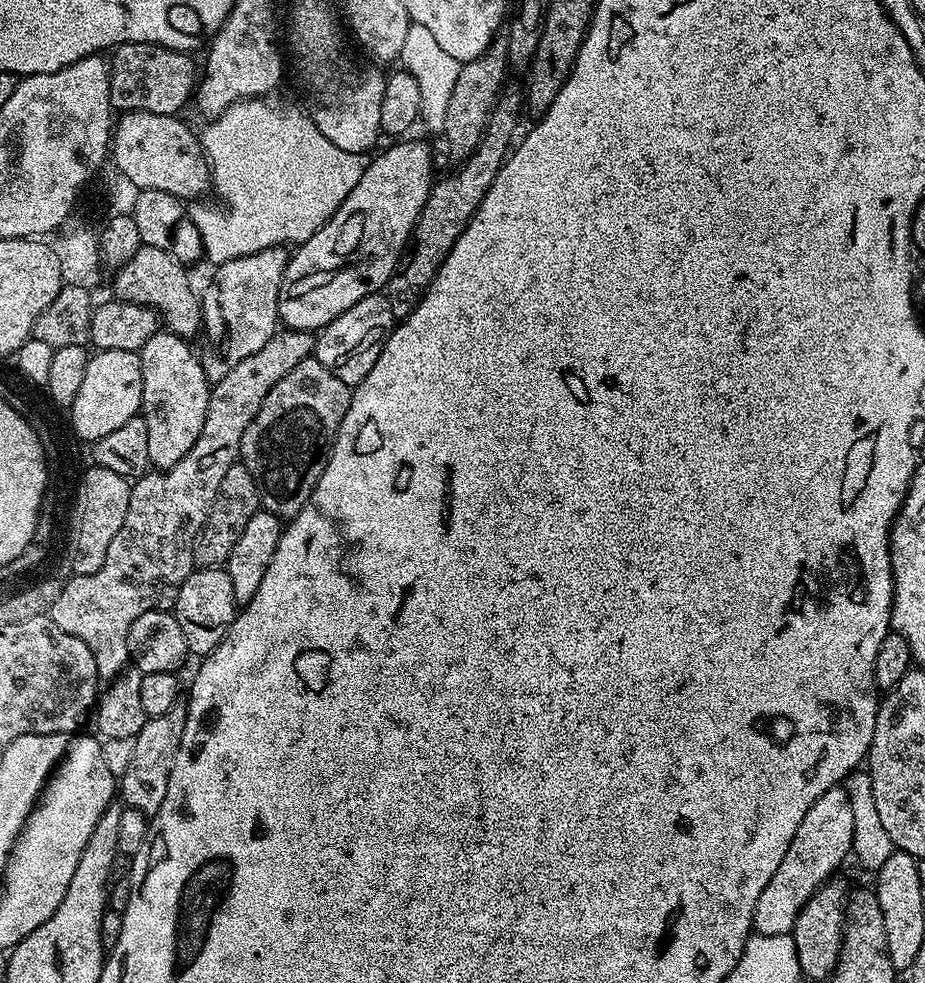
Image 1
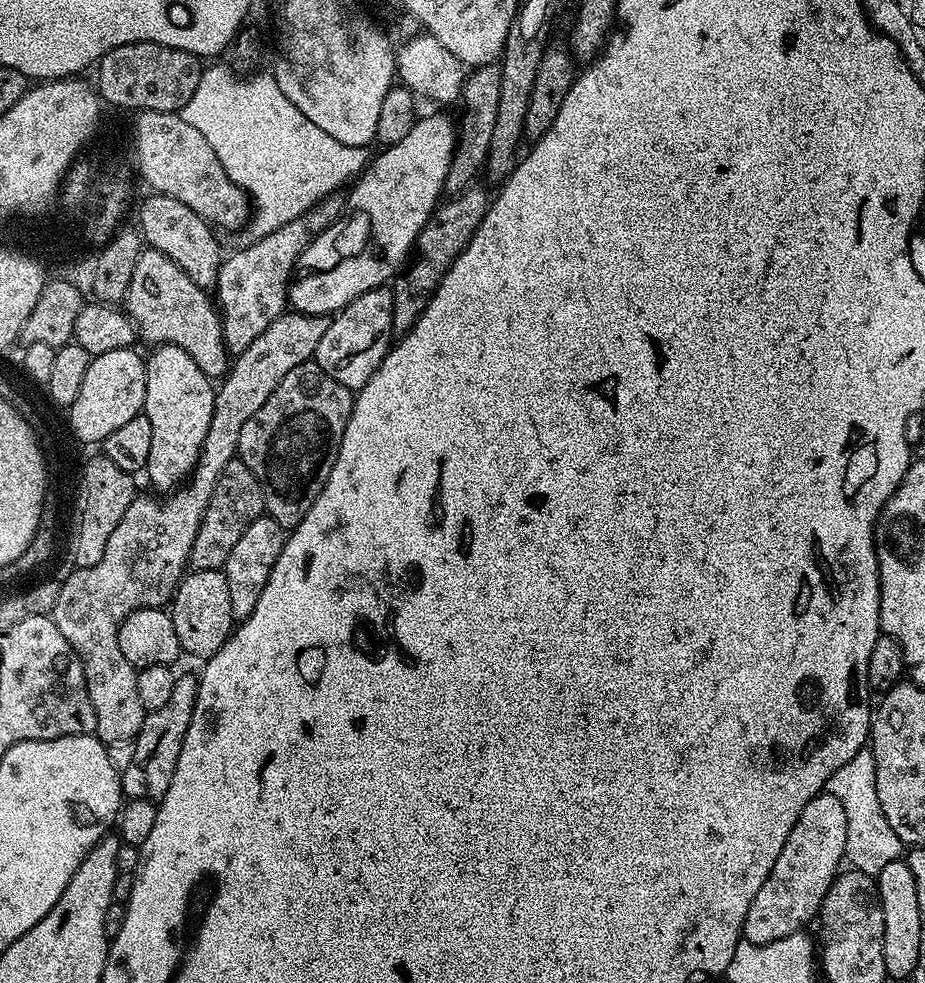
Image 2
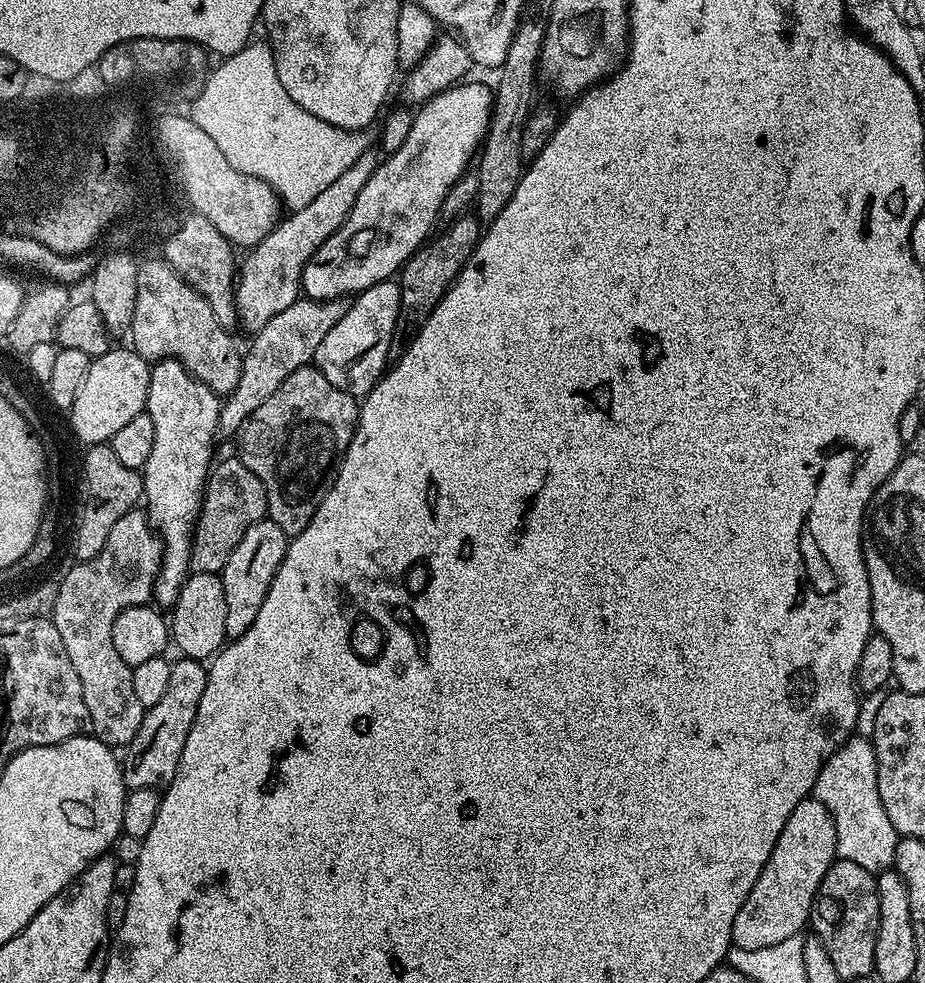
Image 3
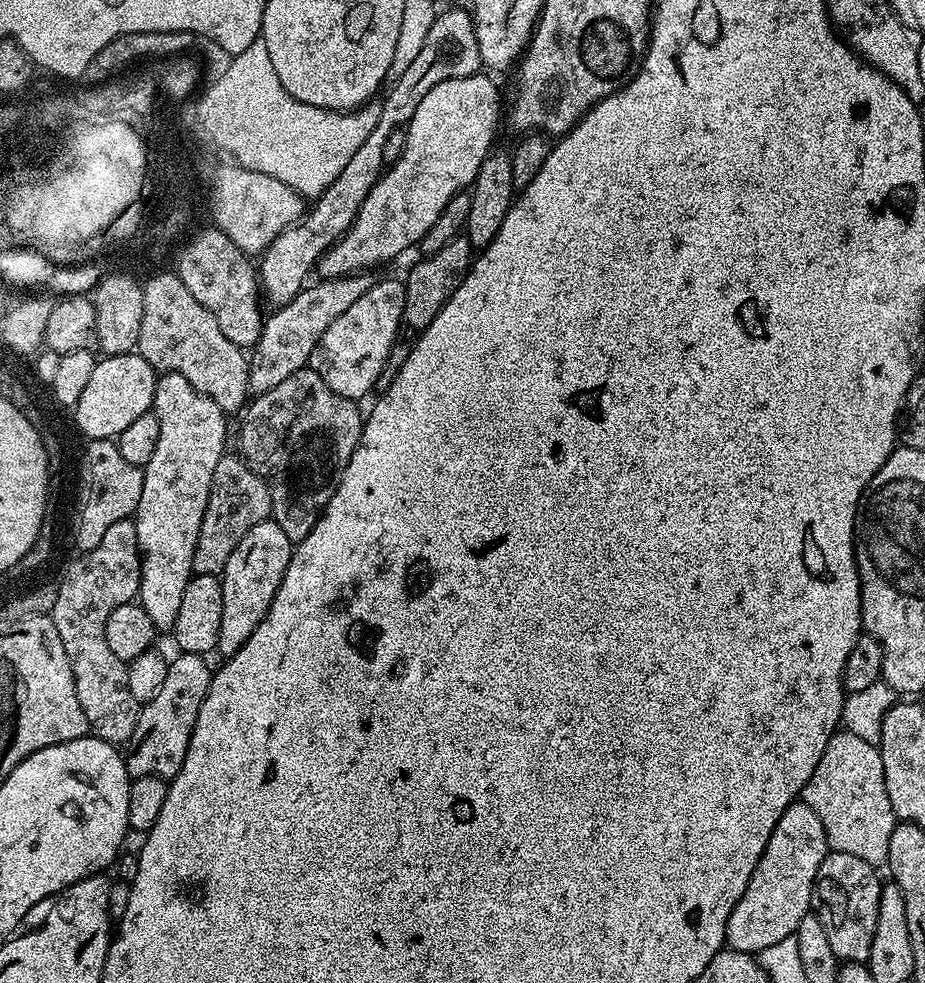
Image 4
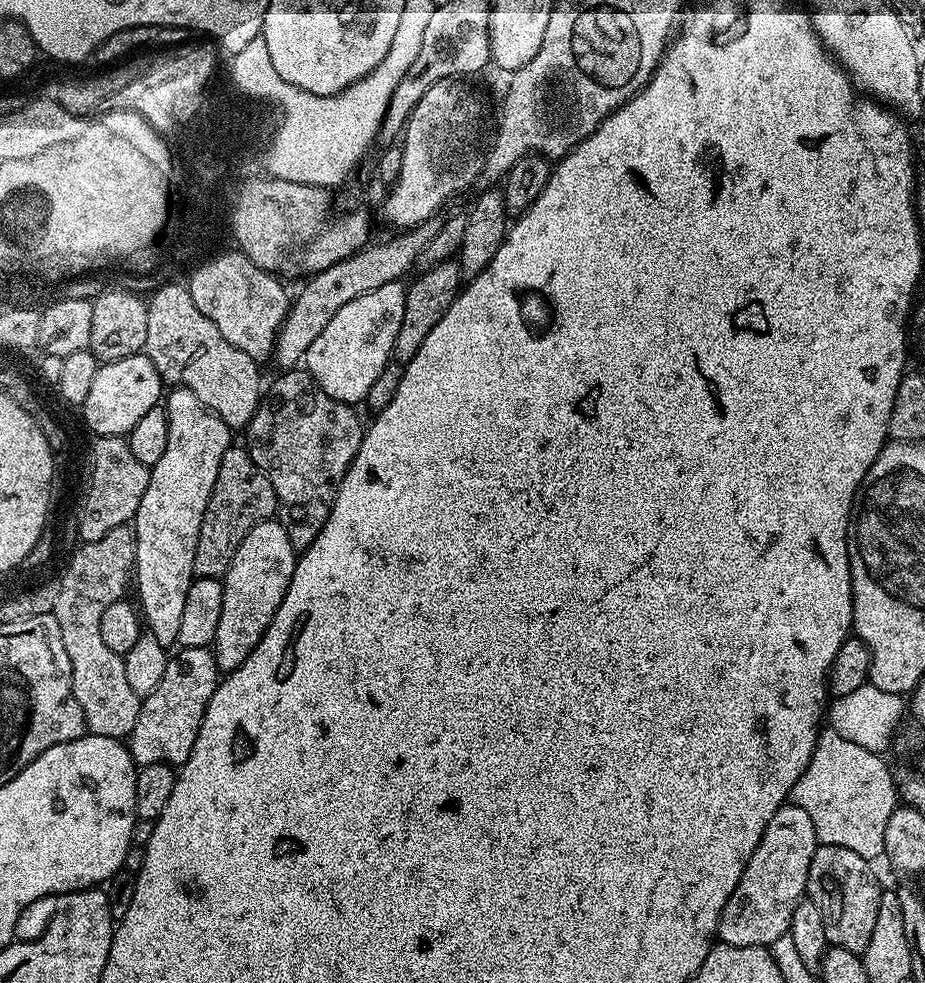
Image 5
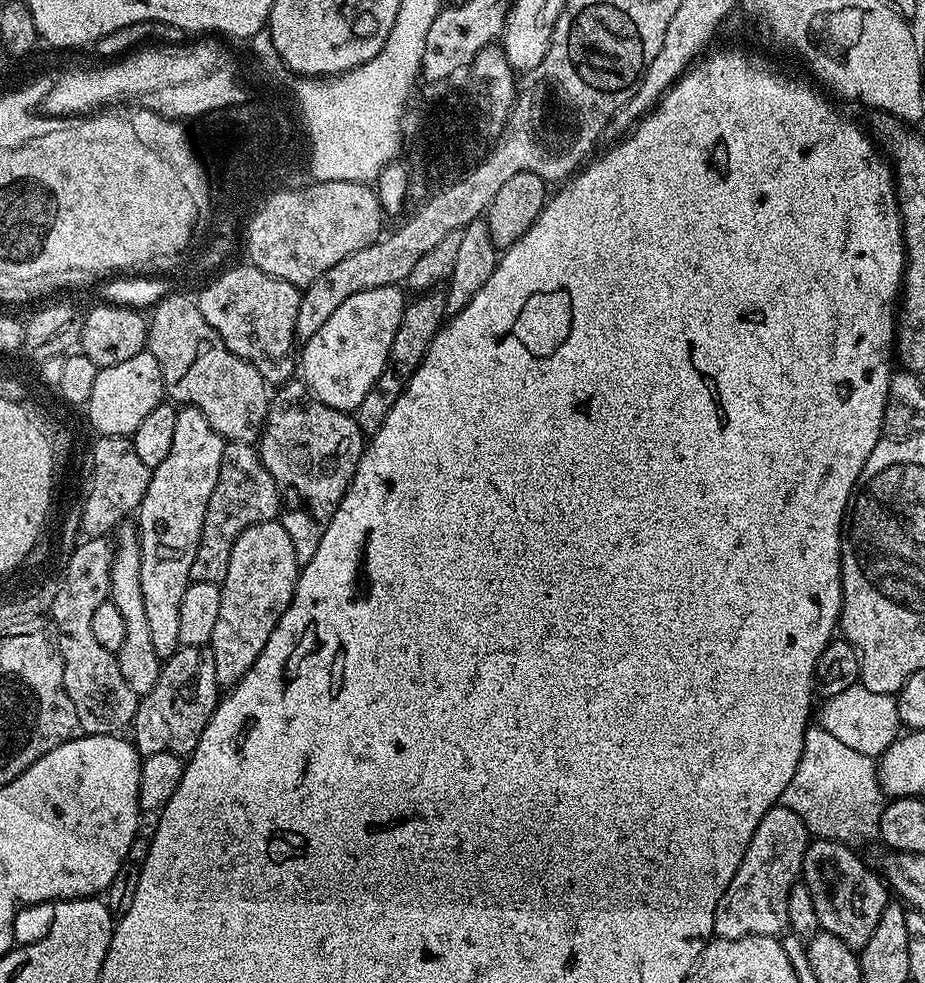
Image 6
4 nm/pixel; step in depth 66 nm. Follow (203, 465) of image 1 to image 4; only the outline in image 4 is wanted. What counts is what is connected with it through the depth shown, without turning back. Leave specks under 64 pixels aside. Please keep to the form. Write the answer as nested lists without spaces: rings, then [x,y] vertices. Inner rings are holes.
[[[353,274],[351,276],[334,276],[320,278],[309,283],[290,302],[279,305],[273,316],[269,315],[264,322],[264,329],[258,342],[251,349],[248,362],[248,390],[249,393],[259,394],[278,386],[294,374],[294,370],[302,370],[311,361],[314,346],[326,334],[326,329],[341,316],[348,307],[354,306],[366,290],[370,290],[374,283],[368,274]],[[135,519],[114,522],[94,550],[80,552],[69,563],[50,613],[58,638],[66,646],[70,670],[74,670],[74,690],[78,690],[78,703],[86,713],[89,733],[117,746],[131,741],[141,705],[130,694],[127,663],[117,658],[106,642],[106,618],[110,618],[114,606],[131,604],[139,597],[141,559]]]

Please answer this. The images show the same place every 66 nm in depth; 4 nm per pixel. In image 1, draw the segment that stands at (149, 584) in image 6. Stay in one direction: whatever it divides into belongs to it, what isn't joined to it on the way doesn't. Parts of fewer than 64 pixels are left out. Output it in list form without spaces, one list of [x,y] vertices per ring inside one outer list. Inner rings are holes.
[[[161,330],[156,332],[154,338],[150,338],[150,342],[146,342],[146,346],[142,346],[139,350],[142,362],[140,411],[146,422],[146,435],[150,450],[148,463],[156,470],[169,468],[174,466],[174,462],[179,462],[186,454],[186,450],[190,450],[190,446],[194,446],[194,442],[198,442],[198,434],[202,434],[202,422],[206,422],[206,410],[212,389],[197,349],[191,348],[188,344],[191,343],[185,337],[175,336],[170,331]]]

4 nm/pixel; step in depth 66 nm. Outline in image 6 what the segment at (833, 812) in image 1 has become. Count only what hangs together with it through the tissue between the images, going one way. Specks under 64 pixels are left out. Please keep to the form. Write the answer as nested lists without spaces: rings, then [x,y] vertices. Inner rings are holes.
[[[777,806],[771,808],[764,815],[762,822],[758,822],[758,830],[754,830],[754,838],[750,838],[750,846],[746,846],[746,854],[742,854],[742,863],[738,865],[738,871],[734,873],[734,878],[730,878],[730,886],[726,886],[726,890],[722,894],[722,898],[718,898],[718,906],[714,910],[714,933],[719,938],[742,938],[750,934],[762,934],[763,936],[779,937],[785,931],[788,923],[788,915],[786,914],[786,902],[790,902],[790,890],[801,879],[804,870],[804,859],[806,858],[806,850],[810,843],[810,833],[808,827],[802,822],[802,818],[798,818],[798,814],[794,814],[794,810]]]

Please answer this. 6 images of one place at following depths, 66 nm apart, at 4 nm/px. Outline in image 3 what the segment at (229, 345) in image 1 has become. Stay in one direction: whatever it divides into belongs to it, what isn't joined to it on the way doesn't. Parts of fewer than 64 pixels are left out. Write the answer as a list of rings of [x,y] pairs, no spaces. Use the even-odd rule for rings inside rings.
[[[369,150],[361,154],[358,162],[350,166],[350,170],[342,170],[310,206],[302,206],[289,211],[281,219],[280,223],[262,238],[253,248],[247,249],[248,256],[239,261],[238,283],[234,289],[236,293],[236,314],[239,327],[244,327],[248,334],[255,334],[274,318],[274,314],[282,314],[286,306],[290,306],[295,300],[301,299],[302,289],[300,279],[304,273],[304,268],[310,262],[310,258],[346,222],[350,210],[354,210],[354,201],[358,194],[362,194],[362,186],[370,182],[370,174],[374,174],[378,163],[378,156],[375,151]]]

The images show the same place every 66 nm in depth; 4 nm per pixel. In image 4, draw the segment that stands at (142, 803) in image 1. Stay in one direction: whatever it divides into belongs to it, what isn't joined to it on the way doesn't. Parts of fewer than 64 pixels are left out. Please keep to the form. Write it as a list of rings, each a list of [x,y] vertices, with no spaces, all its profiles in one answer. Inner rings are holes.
[[[180,652],[168,660],[166,678],[158,695],[150,698],[140,709],[140,717],[134,726],[134,734],[130,741],[132,753],[124,756],[124,765],[128,767],[129,777],[163,776],[171,778],[182,770],[182,762],[186,762],[186,750],[190,746],[190,738],[194,734],[194,722],[198,722],[198,710],[202,710],[202,702],[210,690],[213,669],[208,668],[207,659],[193,652]]]

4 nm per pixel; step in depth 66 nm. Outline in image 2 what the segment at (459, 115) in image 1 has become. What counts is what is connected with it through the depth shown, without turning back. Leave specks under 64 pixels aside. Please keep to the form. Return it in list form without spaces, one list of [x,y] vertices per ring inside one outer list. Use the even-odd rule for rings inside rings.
[[[499,63],[482,64],[473,67],[465,75],[464,86],[460,89],[459,107],[464,109],[460,112],[460,120],[455,125],[454,154],[450,158],[450,170],[446,170],[446,182],[444,183],[443,195],[448,198],[460,196],[470,187],[477,183],[482,176],[482,169],[488,163],[488,151],[490,150],[490,134],[494,134],[494,122],[498,118],[498,98],[500,97],[500,66]]]

